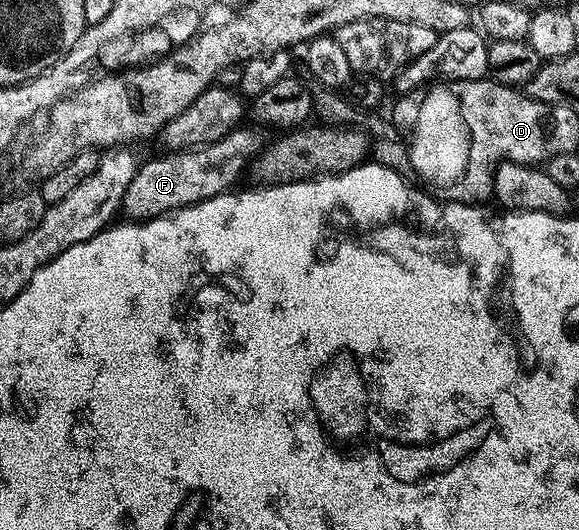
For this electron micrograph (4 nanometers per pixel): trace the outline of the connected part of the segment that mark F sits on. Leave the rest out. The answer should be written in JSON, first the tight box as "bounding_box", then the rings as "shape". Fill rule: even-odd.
{"bounding_box":[122,125,261,221],"shape":[[[240,125],[234,131],[229,132],[225,137],[221,137],[212,143],[204,143],[202,147],[189,147],[174,153],[163,153],[160,159],[151,159],[148,163],[138,164],[133,181],[123,194],[122,214],[127,214],[126,218],[131,221],[146,221],[158,219],[160,215],[169,215],[173,211],[179,211],[183,207],[192,207],[195,203],[200,203],[206,199],[211,199],[214,195],[222,195],[234,188],[239,179],[239,174],[244,174],[251,160],[259,154],[261,142],[247,125]]]}

